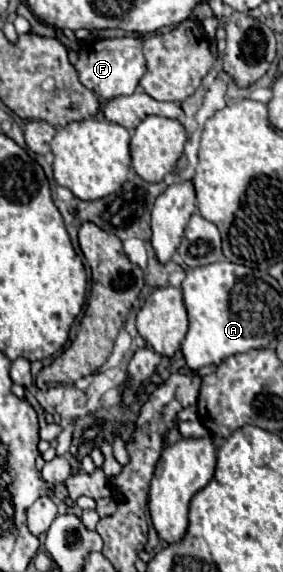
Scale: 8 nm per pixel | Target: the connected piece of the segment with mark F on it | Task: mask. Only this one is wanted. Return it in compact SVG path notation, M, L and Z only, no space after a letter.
M113 38L113 40L97 40L95 44L83 48L75 64L81 84L103 100L133 94L147 70L141 46L143 44L139 38Z

